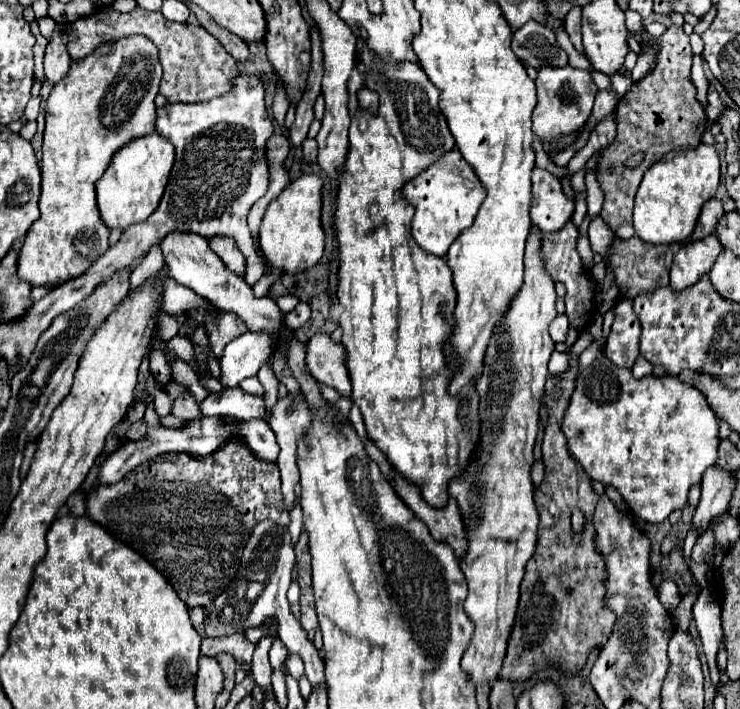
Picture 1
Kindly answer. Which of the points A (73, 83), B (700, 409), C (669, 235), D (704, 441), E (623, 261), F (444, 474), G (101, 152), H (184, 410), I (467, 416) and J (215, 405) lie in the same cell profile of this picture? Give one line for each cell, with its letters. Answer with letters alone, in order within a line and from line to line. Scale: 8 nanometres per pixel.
A G
B D
C
E
F I
H
J

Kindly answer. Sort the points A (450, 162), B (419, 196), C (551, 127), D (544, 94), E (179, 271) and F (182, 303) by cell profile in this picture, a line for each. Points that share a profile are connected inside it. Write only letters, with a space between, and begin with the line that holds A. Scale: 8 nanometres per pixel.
A B
C D
E
F

